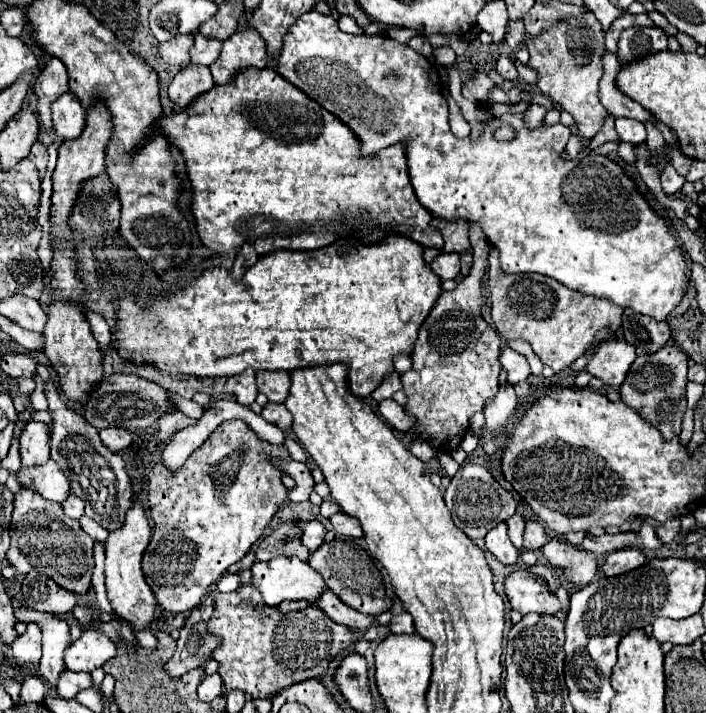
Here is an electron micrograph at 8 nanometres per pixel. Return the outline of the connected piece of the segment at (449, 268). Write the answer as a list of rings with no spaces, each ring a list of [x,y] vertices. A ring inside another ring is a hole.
[[[439,254],[435,256],[435,260],[431,262],[431,270],[441,278],[441,280],[449,280],[449,278],[457,278],[459,276],[459,254]]]

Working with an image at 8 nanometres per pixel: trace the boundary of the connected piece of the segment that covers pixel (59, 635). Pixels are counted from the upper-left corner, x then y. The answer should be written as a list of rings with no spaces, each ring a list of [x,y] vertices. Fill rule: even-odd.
[[[9,594],[13,614],[19,622],[31,624],[35,622],[41,628],[43,634],[43,656],[39,662],[39,674],[55,688],[61,672],[65,672],[65,662],[63,654],[65,648],[71,644],[71,634],[69,634],[69,624],[61,616],[53,616],[49,612],[37,612],[29,608],[25,602],[15,600],[13,594]]]

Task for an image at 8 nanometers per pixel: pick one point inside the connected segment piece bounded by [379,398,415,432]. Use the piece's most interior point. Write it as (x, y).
(394, 414)

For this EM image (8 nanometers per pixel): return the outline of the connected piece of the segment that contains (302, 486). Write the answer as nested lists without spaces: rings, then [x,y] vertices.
[[[273,458],[271,462],[277,466],[277,470],[281,470],[283,474],[287,474],[295,480],[295,488],[291,490],[291,500],[293,502],[305,502],[309,498],[313,486],[315,486],[309,468],[301,462],[291,460],[291,458]]]

